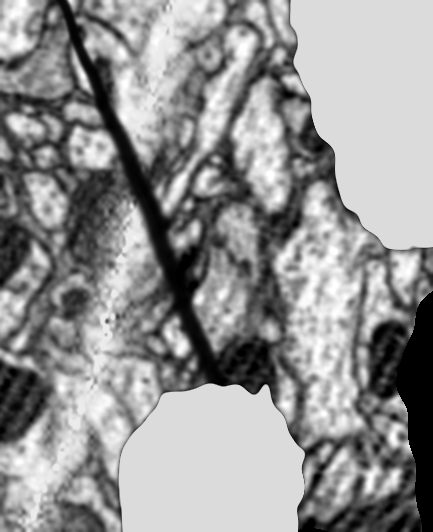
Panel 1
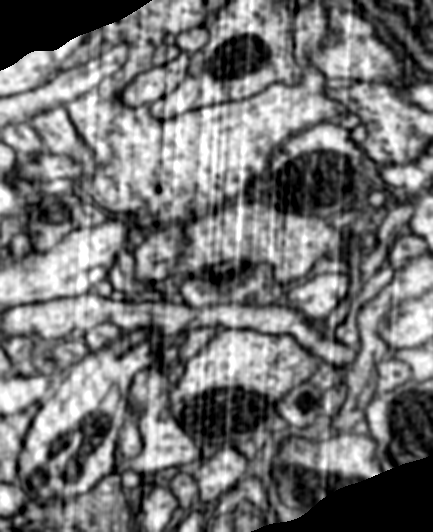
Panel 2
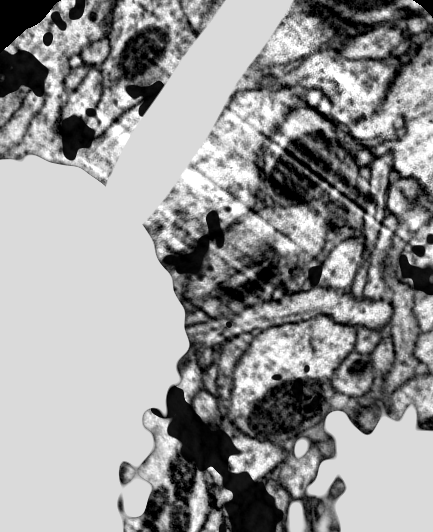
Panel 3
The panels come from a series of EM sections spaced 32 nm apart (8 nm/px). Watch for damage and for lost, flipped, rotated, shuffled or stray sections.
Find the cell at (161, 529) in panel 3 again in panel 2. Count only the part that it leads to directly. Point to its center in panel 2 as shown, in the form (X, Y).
(69, 447)

